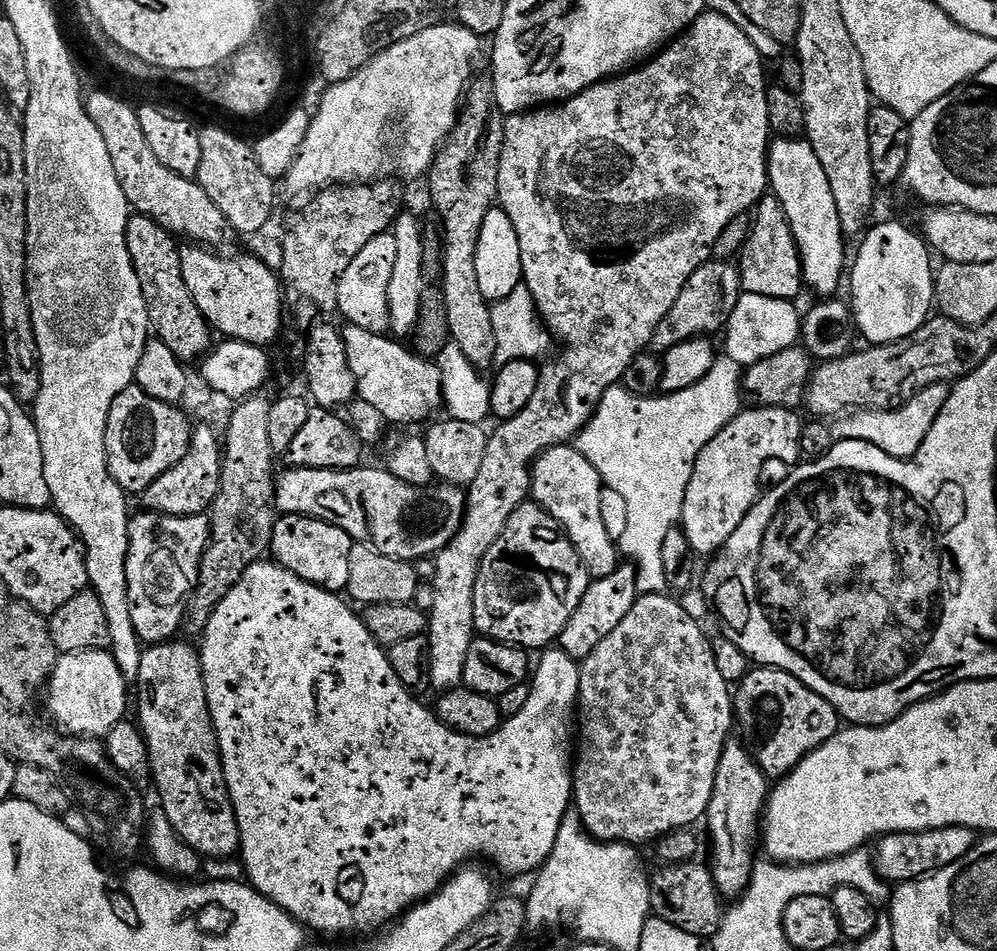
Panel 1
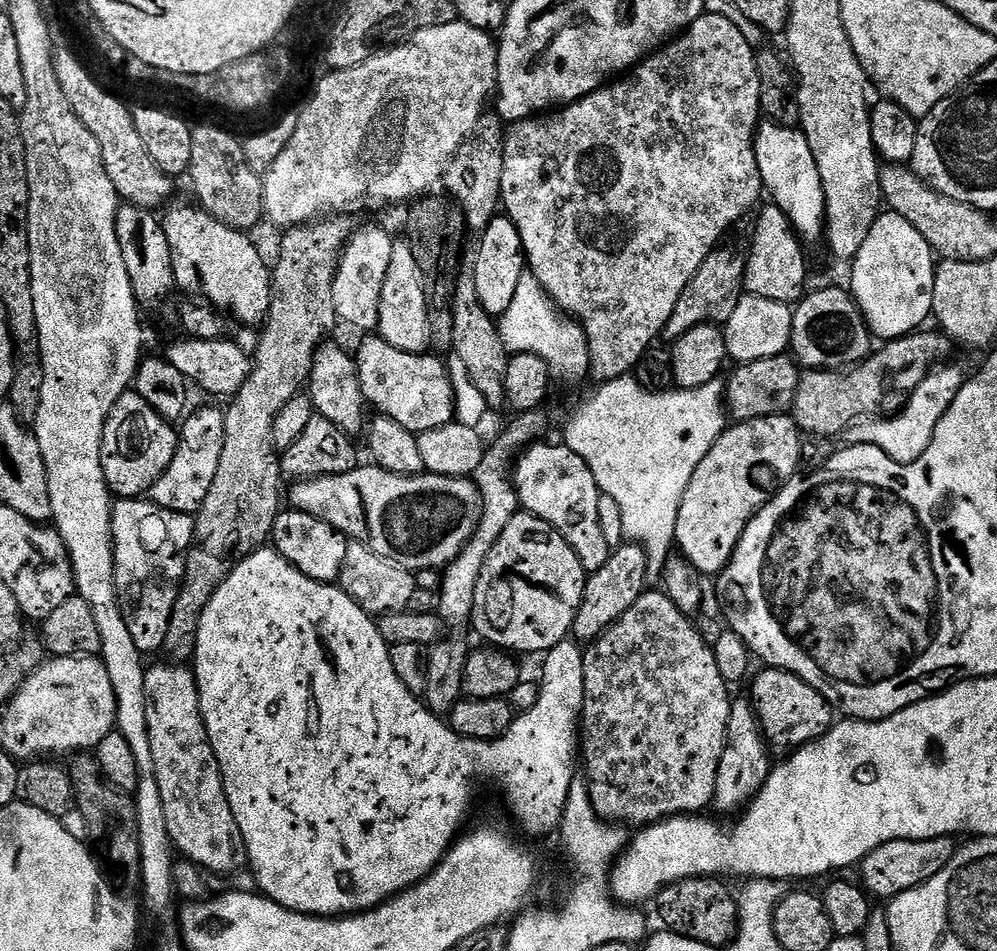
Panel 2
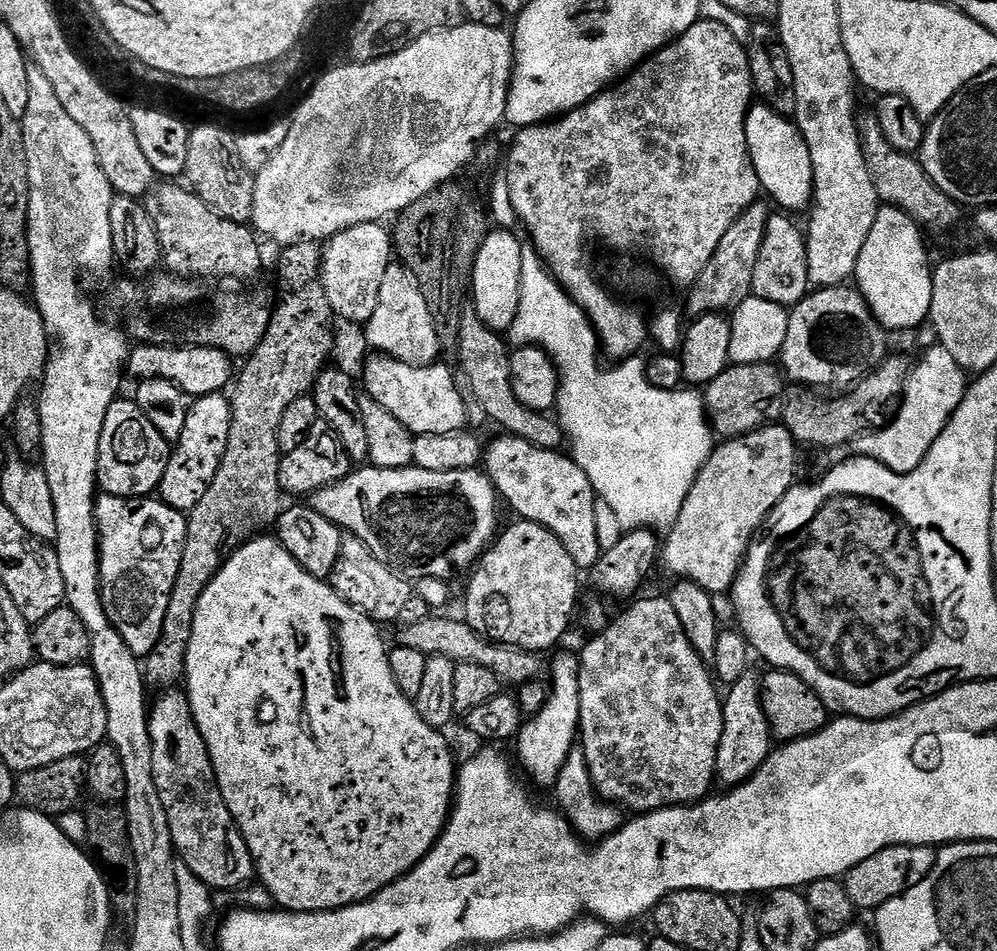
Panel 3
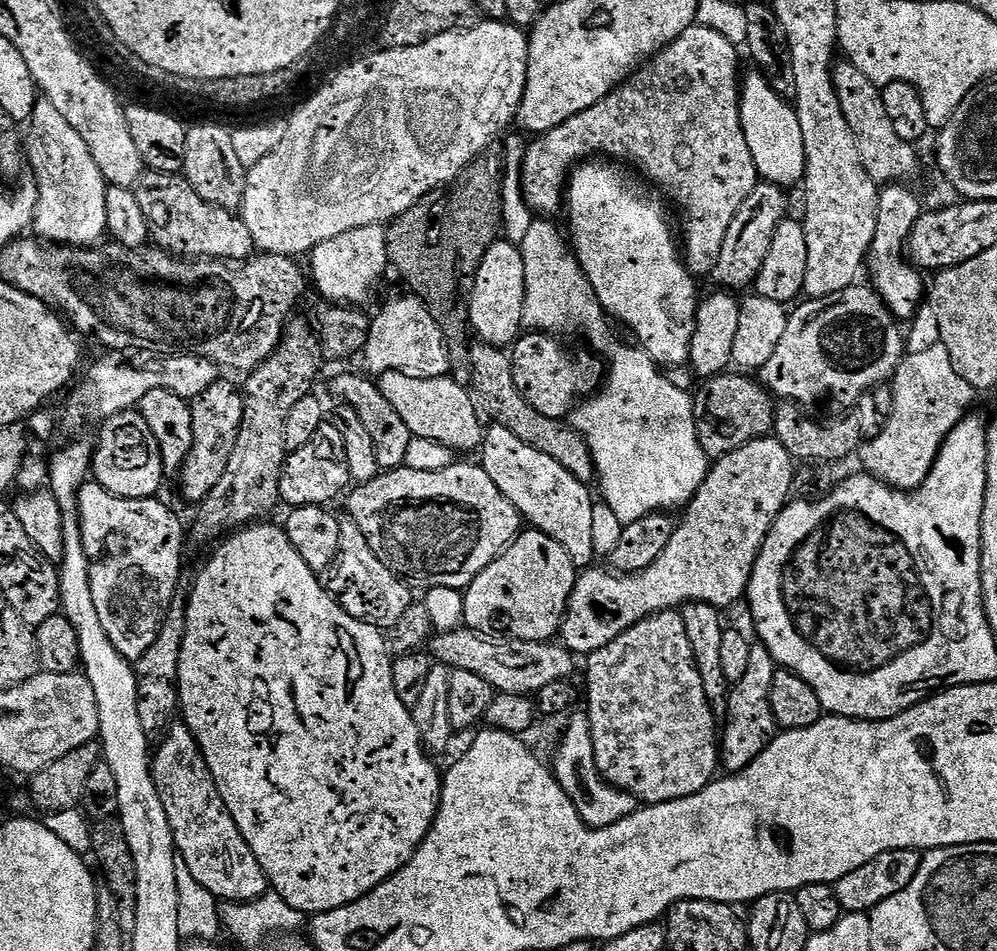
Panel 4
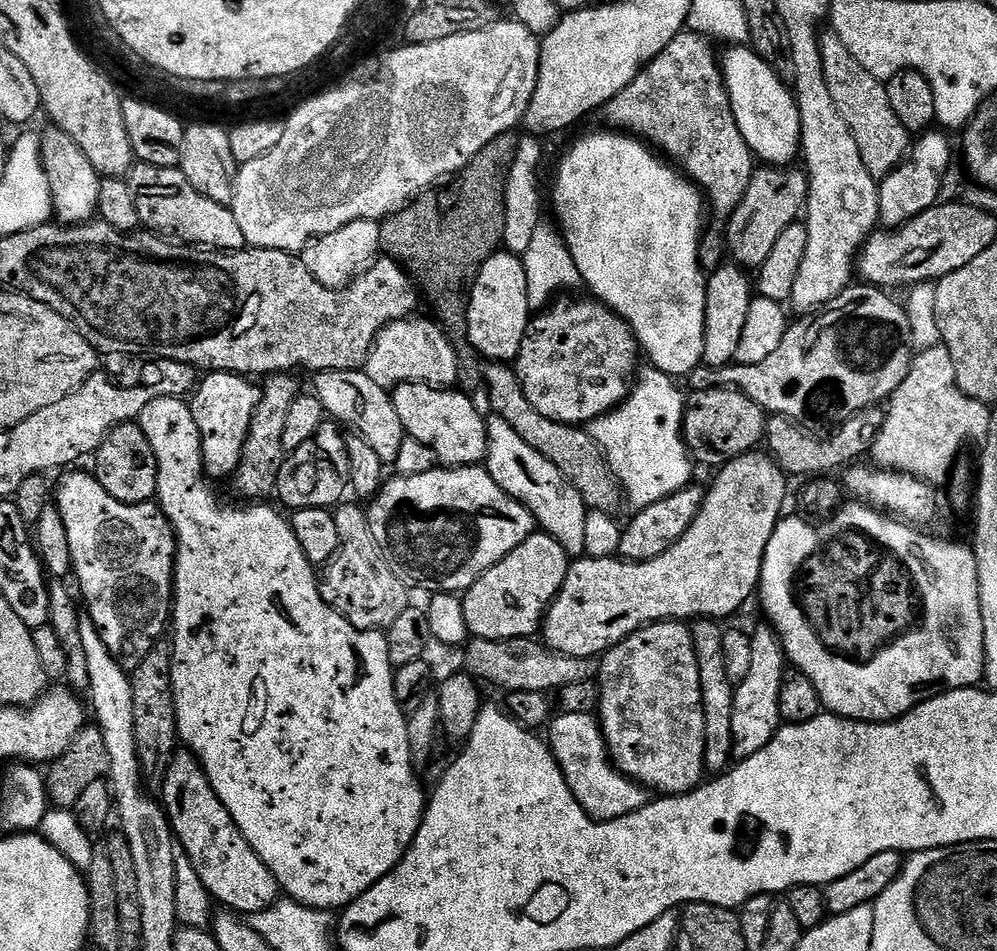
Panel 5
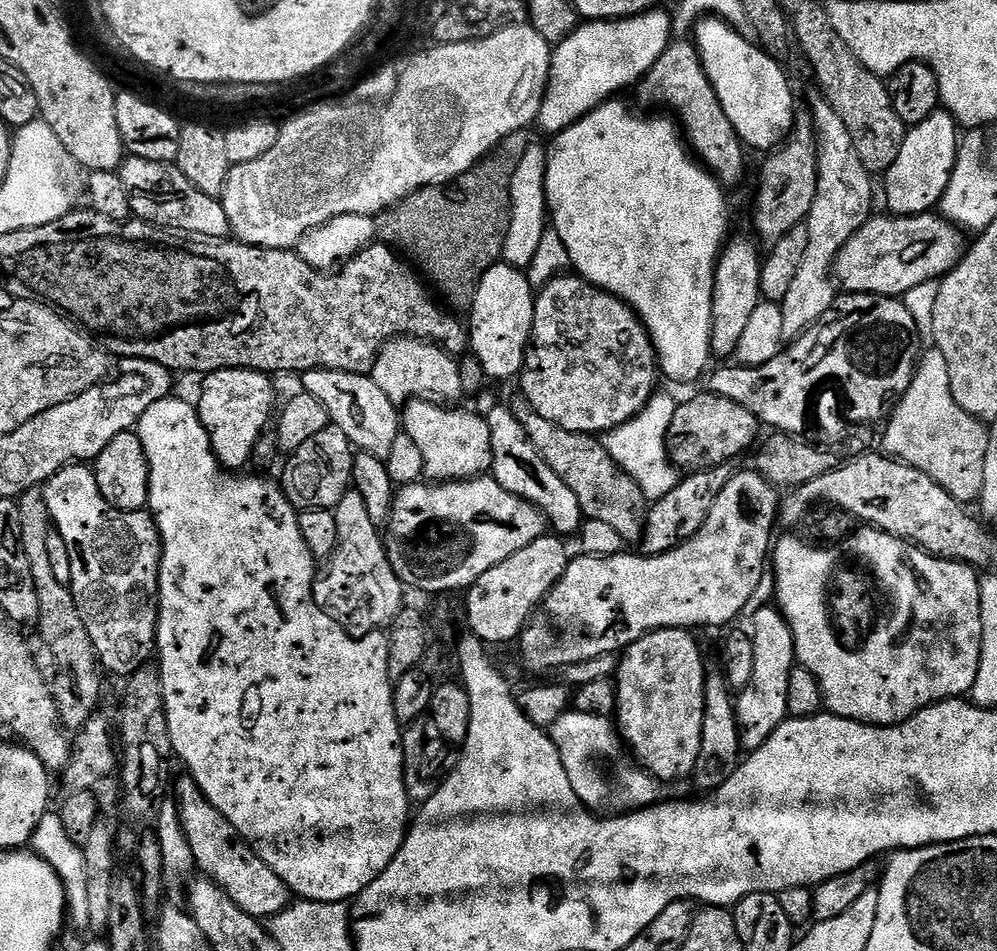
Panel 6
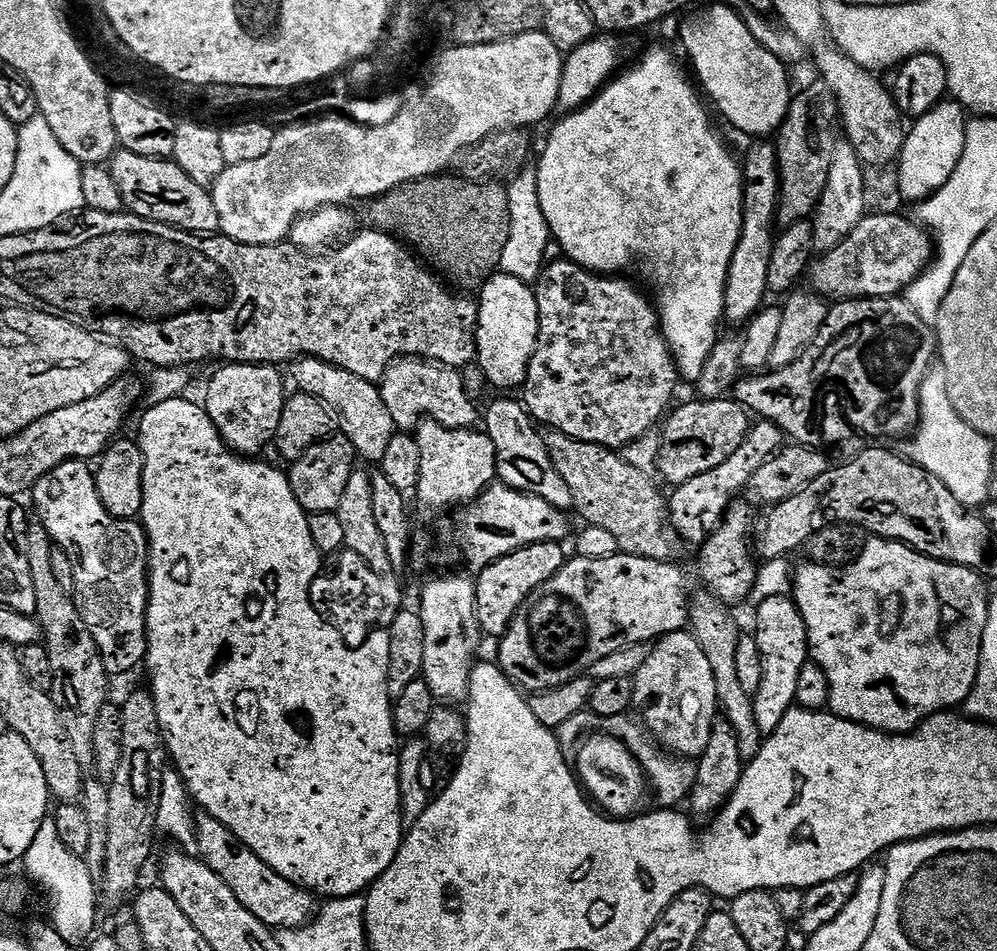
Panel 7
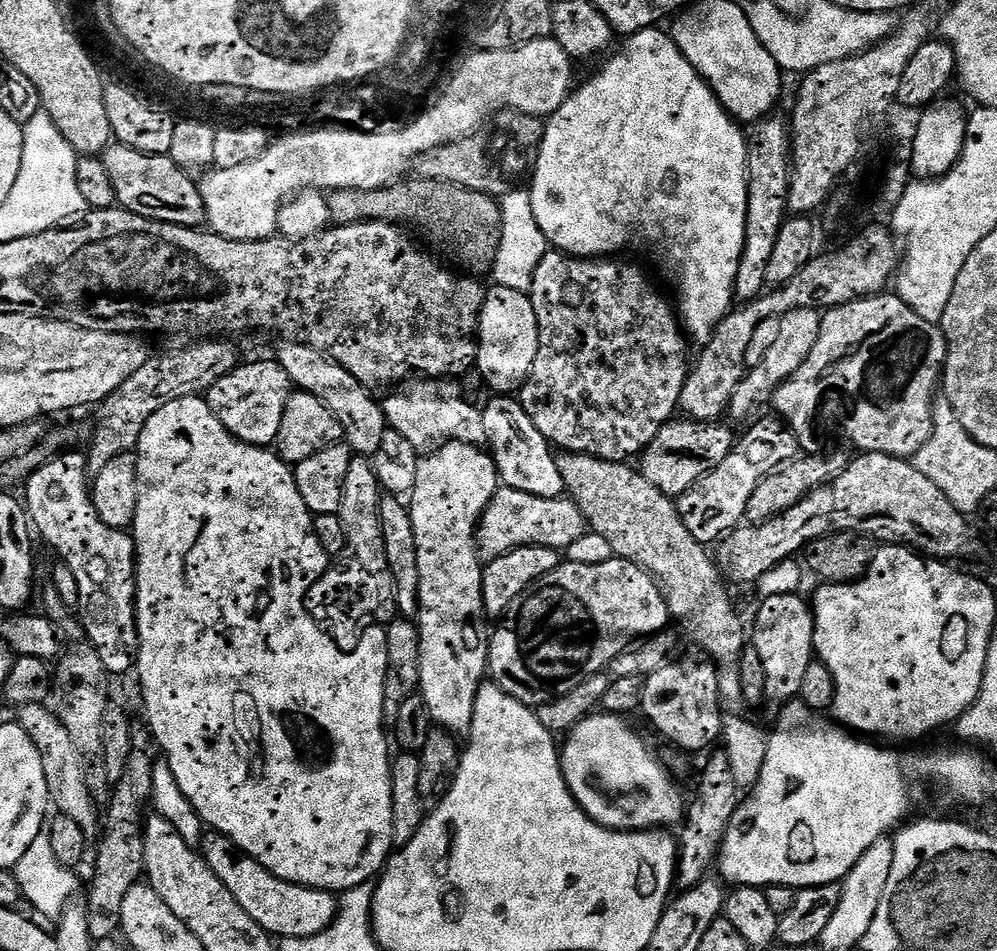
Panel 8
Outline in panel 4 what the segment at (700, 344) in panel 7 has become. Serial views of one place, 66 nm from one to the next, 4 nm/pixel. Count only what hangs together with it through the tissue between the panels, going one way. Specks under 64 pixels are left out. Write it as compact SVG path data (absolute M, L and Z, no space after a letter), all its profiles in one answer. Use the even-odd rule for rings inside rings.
M586 162L573 171L566 189L566 212L568 208L567 235L570 237L570 247L576 254L576 260L582 266L598 302L613 321L621 320L630 331L636 335L635 343L645 348L656 363L665 369L678 368L688 364L688 356L692 353L692 339L696 333L696 312L700 308L701 297L696 296L697 277L688 271L688 265L678 247L678 240L672 237L672 228L668 225L668 214L662 208L661 202L648 190L644 190L634 179L623 176L615 165L606 162Z

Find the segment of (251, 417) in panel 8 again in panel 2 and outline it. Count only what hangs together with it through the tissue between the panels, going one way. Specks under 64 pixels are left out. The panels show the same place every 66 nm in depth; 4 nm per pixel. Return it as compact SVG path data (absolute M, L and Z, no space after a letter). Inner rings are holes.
M200 408L197 412L191 412L183 417L179 425L180 441L170 466L166 466L162 478L158 478L150 493L152 503L187 516L199 512L202 502L206 502L206 494L210 494L210 486L218 475L224 441L224 412L221 409Z

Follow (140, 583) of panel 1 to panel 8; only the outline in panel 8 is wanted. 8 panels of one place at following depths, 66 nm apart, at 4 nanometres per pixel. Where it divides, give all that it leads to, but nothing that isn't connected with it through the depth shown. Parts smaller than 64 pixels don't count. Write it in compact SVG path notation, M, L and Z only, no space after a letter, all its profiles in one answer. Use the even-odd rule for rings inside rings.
M61 451L59 454L49 458L44 465L38 470L34 470L32 475L28 477L23 485L22 495L23 503L26 505L28 518L33 529L40 531L40 536L57 552L59 559L66 565L70 566L70 571L74 574L74 578L78 578L78 594L80 595L80 603L78 605L78 619L84 625L84 635L88 643L95 646L98 650L98 658L102 658L102 666L105 672L113 677L120 676L123 672L131 673L136 667L136 653L140 651L140 643L136 637L136 544L127 531L119 528L111 528L106 526L106 522L102 522L102 518L98 518L98 510L94 510L92 505L92 494L90 491L89 481L84 481L86 477L86 456L83 451L68 452Z

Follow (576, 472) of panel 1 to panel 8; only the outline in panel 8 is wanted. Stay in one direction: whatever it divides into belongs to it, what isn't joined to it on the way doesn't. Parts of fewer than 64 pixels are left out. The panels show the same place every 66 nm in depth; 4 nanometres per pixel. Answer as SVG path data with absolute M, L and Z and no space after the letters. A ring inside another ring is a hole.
M496 394L482 410L486 426L486 444L496 462L496 470L507 487L534 494L538 498L564 496L562 474L558 474L556 456L548 439L530 422L519 399L508 394Z

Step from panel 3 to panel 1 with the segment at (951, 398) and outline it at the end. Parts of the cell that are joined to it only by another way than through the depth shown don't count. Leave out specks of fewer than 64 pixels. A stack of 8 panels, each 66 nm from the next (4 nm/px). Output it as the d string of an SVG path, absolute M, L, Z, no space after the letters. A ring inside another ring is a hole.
M935 384L887 412L849 411L831 421L832 436L836 442L870 442L870 446L878 446L878 450L895 456L898 460L907 460L920 449L926 434L930 434L930 426L934 426L938 414L942 414L946 406L949 391L949 385Z

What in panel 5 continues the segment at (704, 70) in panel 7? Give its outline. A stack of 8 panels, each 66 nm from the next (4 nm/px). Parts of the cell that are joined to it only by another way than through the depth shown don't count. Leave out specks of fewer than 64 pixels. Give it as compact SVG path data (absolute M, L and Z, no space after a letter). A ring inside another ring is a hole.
M732 46L722 56L724 84L728 88L730 106L742 130L742 138L750 146L753 157L768 166L788 166L801 155L800 111L793 89L780 75L748 46Z

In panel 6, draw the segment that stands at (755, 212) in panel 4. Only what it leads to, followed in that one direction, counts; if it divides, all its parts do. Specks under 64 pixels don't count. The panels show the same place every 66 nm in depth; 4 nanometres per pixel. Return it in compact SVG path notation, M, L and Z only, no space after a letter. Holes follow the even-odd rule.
M800 110L792 123L792 132L784 143L775 149L761 166L760 185L756 188L756 213L752 224L756 227L754 236L765 249L778 246L794 226L807 221L818 194L818 154L816 153L816 127L811 111Z

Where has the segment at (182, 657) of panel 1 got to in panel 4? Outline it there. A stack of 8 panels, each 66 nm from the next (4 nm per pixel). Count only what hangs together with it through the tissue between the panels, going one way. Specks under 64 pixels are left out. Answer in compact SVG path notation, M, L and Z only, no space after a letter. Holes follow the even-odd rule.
M176 722L167 729L164 738L160 749L156 748L152 757L152 777L158 798L162 798L162 806L166 806L166 818L170 818L170 830L174 834L178 855L185 859L195 881L216 896L218 901L232 900L235 904L245 904L247 900L263 896L270 888L268 876L262 870L258 858L254 858L246 838L242 838L222 794L218 794L214 774L210 774L210 766L206 766L206 758L200 753L194 734L187 724Z

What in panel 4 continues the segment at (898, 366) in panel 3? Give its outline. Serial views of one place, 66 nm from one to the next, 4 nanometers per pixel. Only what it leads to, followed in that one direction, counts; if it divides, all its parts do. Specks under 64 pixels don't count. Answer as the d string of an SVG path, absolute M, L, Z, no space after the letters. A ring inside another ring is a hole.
M881 386L866 393L857 404L851 405L849 416L836 420L833 424L815 424L812 420L800 420L801 409L795 403L784 402L777 407L774 435L786 446L793 461L800 460L844 460L848 455L859 453L860 447L878 438L888 418L892 415L891 387Z

